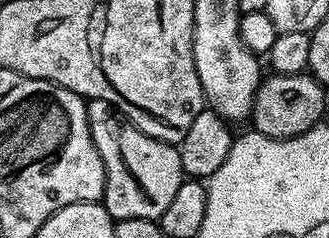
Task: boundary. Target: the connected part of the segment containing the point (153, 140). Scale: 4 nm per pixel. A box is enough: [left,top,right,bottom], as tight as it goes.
[86,100,184,222]

